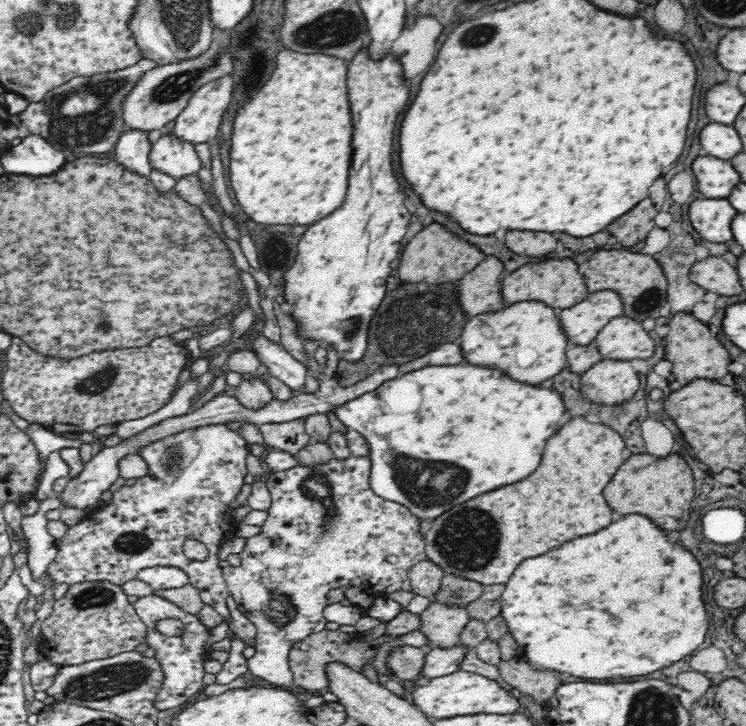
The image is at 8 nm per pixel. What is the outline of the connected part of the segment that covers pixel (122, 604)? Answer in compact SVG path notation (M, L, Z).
M82 581L69 586L62 598L54 601L49 617L41 622L41 632L44 642L52 649L52 664L58 666L80 665L110 658L122 652L134 651L136 646L146 640L147 630L145 622L136 614L133 604L128 602L127 594L121 586L110 581Z

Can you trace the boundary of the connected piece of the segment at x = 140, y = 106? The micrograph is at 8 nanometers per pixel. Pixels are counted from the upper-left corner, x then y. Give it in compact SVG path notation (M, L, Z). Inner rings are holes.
M214 29L213 43L204 54L187 61L164 66L156 65L156 68L142 74L140 80L134 84L134 88L120 102L124 131L136 129L149 133L155 128L162 128L168 122L173 121L186 108L190 97L198 88L214 79L230 75L232 59L229 55L229 36L230 31Z

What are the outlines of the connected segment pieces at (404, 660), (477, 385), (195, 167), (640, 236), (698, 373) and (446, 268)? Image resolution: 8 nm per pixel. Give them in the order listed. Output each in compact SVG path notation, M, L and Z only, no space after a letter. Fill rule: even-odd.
M400 646L388 655L387 669L393 678L416 680L424 667L426 651L423 648Z
M466 362L452 366L425 366L412 374L399 376L372 392L349 400L334 414L348 429L362 434L368 442L370 489L384 500L404 505L420 522L434 520L478 494L528 478L538 468L544 444L556 434L558 420L564 413L564 403L558 391L540 388L540 385L520 384L502 372L470 366ZM424 470L432 472L430 478L422 478Z
M172 132L162 135L151 145L149 164L153 170L172 177L175 182L196 175L201 170L201 160L194 145L176 139Z
M650 197L639 202L629 213L612 222L606 230L626 249L644 240L655 227L657 210Z
M688 313L675 314L668 322L668 335L665 337L665 355L664 359L672 363L671 373L676 376L682 386L690 384L696 378L706 378L706 380L720 380L728 374L728 364L730 364L730 356L724 350L724 346L710 334L708 326L698 322Z
M430 224L422 232L418 232L410 244L404 248L400 266L398 266L398 278L402 282L430 282L430 284L444 284L459 280L472 272L484 259L485 254L476 246L470 246L468 242L452 236L452 232L444 230L440 224Z

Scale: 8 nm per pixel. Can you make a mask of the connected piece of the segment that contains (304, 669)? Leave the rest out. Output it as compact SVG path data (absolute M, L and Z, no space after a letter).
M324 629L311 637L304 638L290 650L290 669L293 673L294 684L310 692L315 692L321 688L326 688L329 681L325 674L325 666L327 663L340 662L342 665L350 666L356 671L360 671L367 659L372 659L376 649L382 643L391 640L388 636L381 635L372 644L367 645L359 642L360 634L344 634L338 630Z

